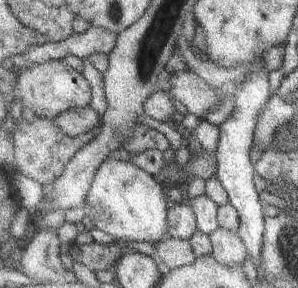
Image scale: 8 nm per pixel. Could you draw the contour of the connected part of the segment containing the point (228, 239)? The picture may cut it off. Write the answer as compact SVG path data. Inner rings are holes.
M220 226L210 234L210 237L213 245L212 253L223 264L243 264L249 257L245 241L241 240L238 233Z

